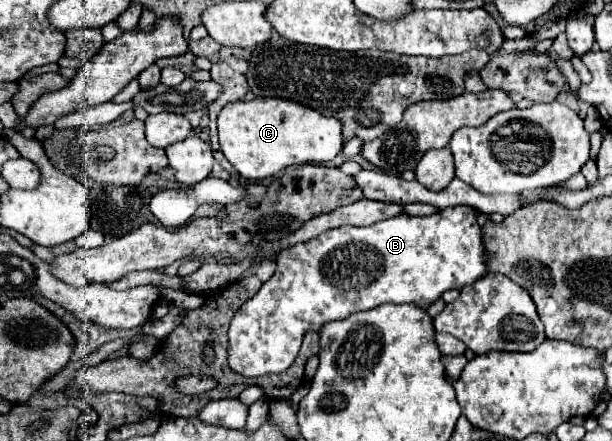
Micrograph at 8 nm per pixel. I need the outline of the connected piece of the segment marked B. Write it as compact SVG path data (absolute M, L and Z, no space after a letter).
M448 207L448 209L442 209L430 217L412 217L412 215L406 215L406 213L400 213L396 217L390 217L386 221L378 221L376 225L370 225L370 227L340 227L340 229L334 229L334 231L326 231L322 235L318 235L318 239L310 239L310 243L302 243L302 245L294 245L286 251L280 251L278 257L276 257L276 271L274 275L262 283L262 287L258 289L258 293L248 299L240 311L234 315L232 319L232 325L230 325L230 331L228 331L228 337L230 337L230 367L244 375L244 377L258 377L258 375L270 375L270 373L284 373L296 359L298 351L300 351L300 345L302 345L302 339L308 331L314 331L314 333L320 333L320 329L324 327L324 323L328 321L336 321L336 319L346 319L350 317L352 313L356 311L368 311L368 309L374 309L378 305L384 305L384 303L396 303L396 305L402 305L402 303L416 303L420 309L428 309L434 301L438 301L442 297L444 291L448 289L462 289L464 285L470 285L474 283L476 279L480 279L484 273L486 273L486 257L482 255L482 239L480 239L480 225L476 223L476 217L478 217L478 211L472 209L472 207Z

